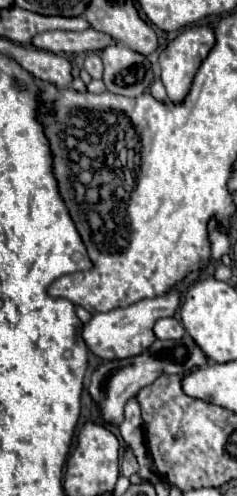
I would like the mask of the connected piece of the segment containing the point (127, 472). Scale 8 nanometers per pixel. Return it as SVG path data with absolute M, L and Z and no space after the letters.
M126 449L124 459L122 459L122 475L124 477L132 477L134 473L138 473L138 461L136 461L134 453L130 449Z

